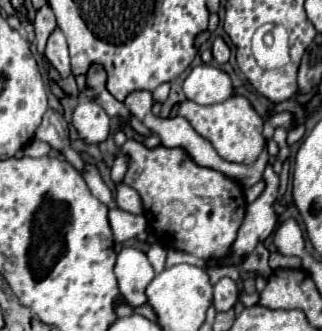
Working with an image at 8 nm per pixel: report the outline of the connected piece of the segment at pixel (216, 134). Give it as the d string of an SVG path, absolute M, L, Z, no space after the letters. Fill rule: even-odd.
M230 96L228 100L224 100L220 104L210 104L210 106L200 106L192 100L186 100L180 104L178 114L184 116L202 138L210 140L210 144L216 148L216 152L228 162L252 164L252 162L256 162L258 154L262 152L262 148L266 144L266 140L262 136L264 118L252 108L248 98L244 98L244 96Z

